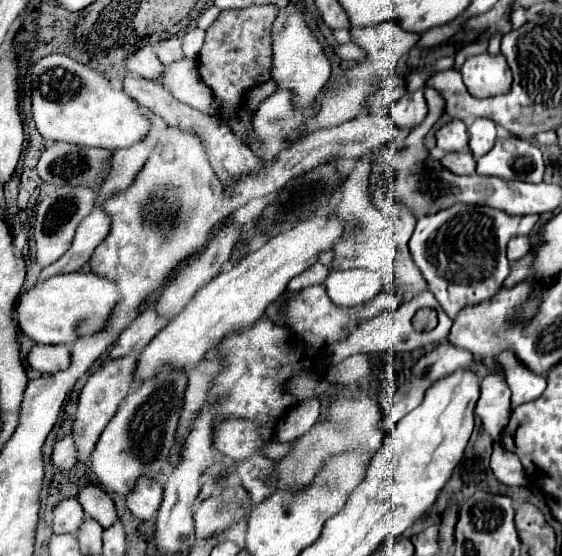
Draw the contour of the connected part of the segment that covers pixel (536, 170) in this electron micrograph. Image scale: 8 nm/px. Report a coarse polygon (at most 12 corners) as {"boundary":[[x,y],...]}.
{"boundary":[[498,137],[476,159],[478,175],[540,183],[542,151]]}

